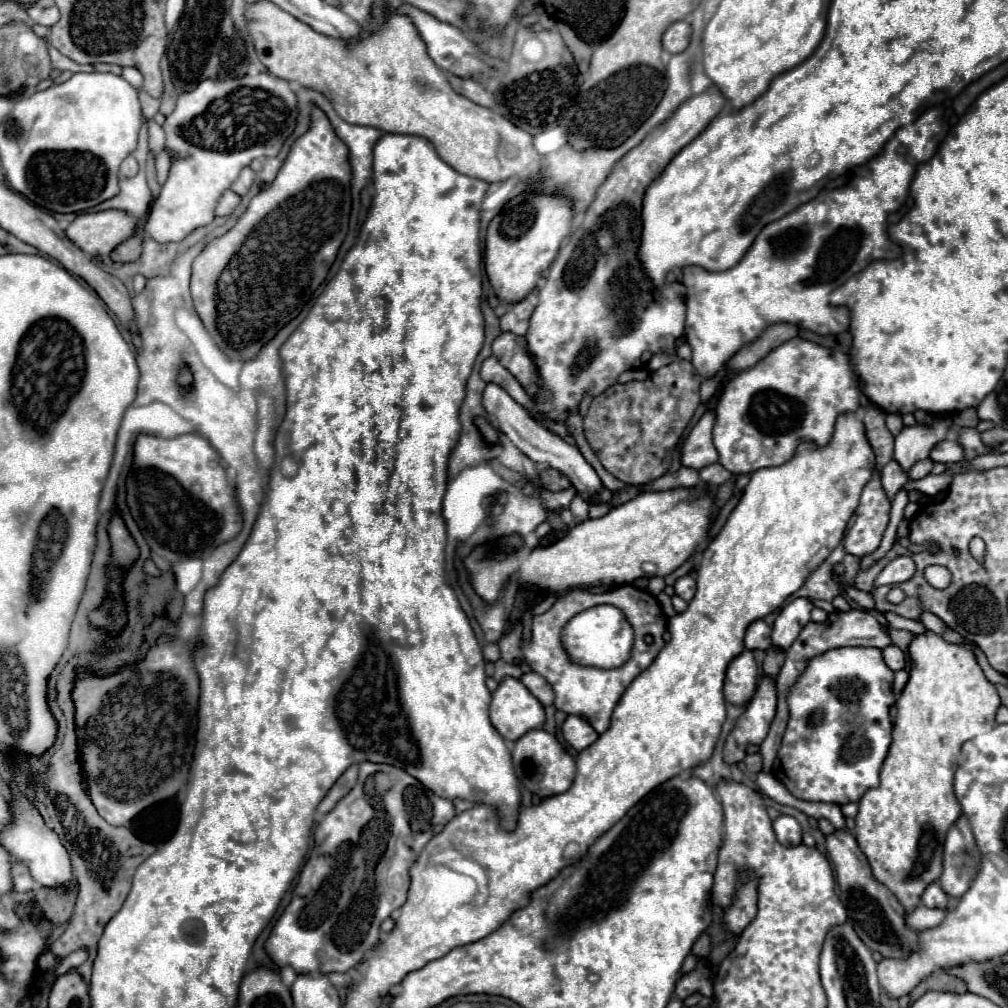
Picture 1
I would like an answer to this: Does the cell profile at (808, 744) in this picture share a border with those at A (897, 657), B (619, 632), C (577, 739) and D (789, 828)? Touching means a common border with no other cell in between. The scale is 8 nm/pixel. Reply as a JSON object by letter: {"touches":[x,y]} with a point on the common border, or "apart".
{"A":{"touches":[885,662]},"B":"apart","C":"apart","D":"apart"}

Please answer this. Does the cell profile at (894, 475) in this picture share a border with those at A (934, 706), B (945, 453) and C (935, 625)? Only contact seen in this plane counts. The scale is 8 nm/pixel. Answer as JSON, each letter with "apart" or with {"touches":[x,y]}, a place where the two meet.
{"A":"apart","B":"apart","C":"apart"}

